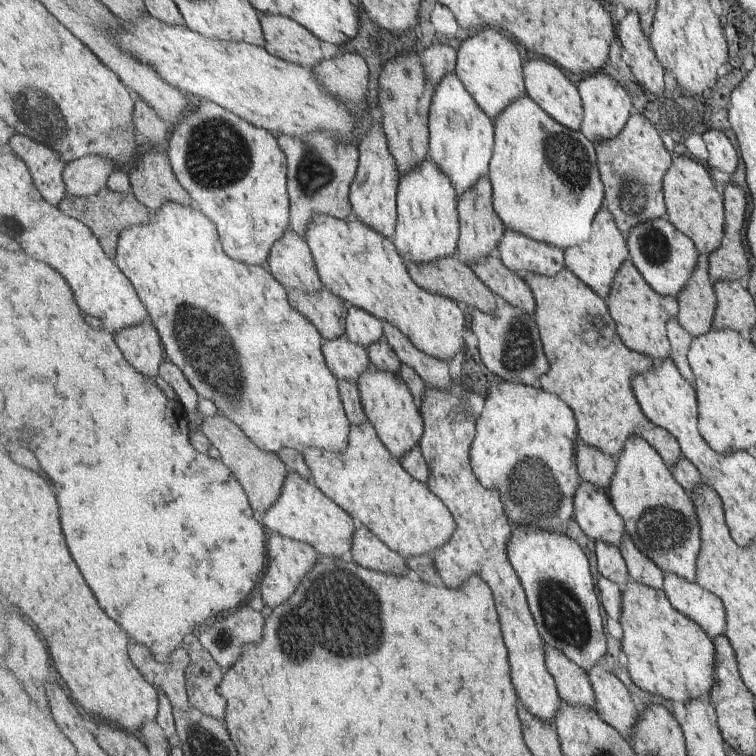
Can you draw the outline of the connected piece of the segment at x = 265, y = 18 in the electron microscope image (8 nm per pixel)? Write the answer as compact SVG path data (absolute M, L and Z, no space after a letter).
M261 14L262 27L266 36L265 48L273 55L294 62L308 69L316 67L323 60L323 44L308 28L295 19L280 14Z

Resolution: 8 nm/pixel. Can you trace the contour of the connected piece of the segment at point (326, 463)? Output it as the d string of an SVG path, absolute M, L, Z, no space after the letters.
M367 419L352 424L349 444L345 451L335 452L317 447L304 450L306 463L312 470L314 483L341 508L344 508L359 524L370 528L389 548L403 558L430 555L439 547L447 544L455 534L457 524L447 505L437 496L428 483L417 480L403 468L401 461L391 454L387 445L379 438L375 425Z

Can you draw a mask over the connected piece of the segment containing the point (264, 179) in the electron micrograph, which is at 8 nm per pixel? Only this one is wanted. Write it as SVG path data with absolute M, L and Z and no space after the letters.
M202 99L201 106L175 125L167 153L179 182L193 196L208 217L218 226L225 252L236 261L248 265L267 265L274 244L282 239L290 226L290 194L288 192L287 153L270 130L251 124L224 106Z

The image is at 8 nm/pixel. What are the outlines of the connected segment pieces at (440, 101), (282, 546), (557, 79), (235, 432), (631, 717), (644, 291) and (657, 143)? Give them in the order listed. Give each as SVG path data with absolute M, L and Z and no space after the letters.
M456 71L450 72L436 87L430 106L429 156L447 173L459 194L459 199L474 190L482 176L489 175L494 154L494 120L475 100Z
M268 532L266 545L268 562L267 569L260 580L260 594L264 604L274 609L291 598L297 586L305 580L307 574L322 557L312 544L277 534L277 532Z
M545 57L529 59L524 68L524 75L526 76L528 95L548 115L551 115L567 128L574 131L582 130L585 111L578 84L571 82L569 76L561 70L557 63L549 62L549 60L545 60Z
M219 411L212 416L206 416L199 430L209 440L209 444L219 450L222 461L235 473L243 488L246 489L258 517L261 517L265 511L269 511L278 502L289 475L289 468L280 456L259 448L238 424Z
M604 661L594 664L588 672L597 696L596 709L603 720L627 739L632 738L640 714L627 686L607 668Z
M631 258L623 263L621 270L615 275L606 303L613 320L618 324L618 333L631 350L645 353L655 361L671 356L672 342L668 336L668 323L679 316L678 297L659 294L646 278L643 278L642 272Z
M634 112L619 135L594 143L597 146L598 167L606 186L604 204L611 209L625 237L643 221L667 217L664 180L673 158L665 148L657 128L643 114Z

